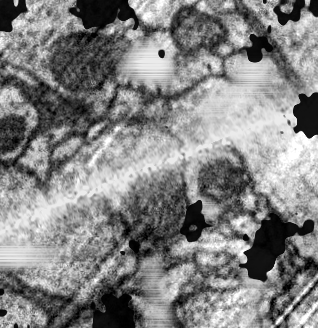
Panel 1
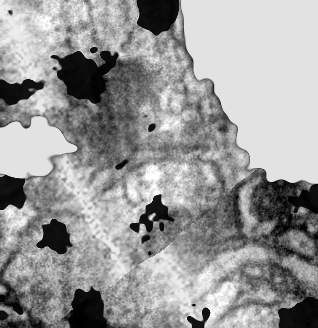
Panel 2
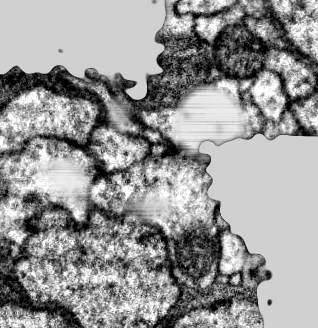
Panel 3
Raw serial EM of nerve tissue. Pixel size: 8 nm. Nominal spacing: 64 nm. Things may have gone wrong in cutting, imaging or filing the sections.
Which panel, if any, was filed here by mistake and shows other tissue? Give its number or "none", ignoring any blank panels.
none

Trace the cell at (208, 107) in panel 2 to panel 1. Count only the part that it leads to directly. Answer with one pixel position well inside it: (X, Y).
(191, 67)

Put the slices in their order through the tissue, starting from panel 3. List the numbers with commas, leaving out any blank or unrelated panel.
3, 1, 2

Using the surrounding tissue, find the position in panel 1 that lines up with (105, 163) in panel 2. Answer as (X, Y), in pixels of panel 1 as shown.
(64, 135)

